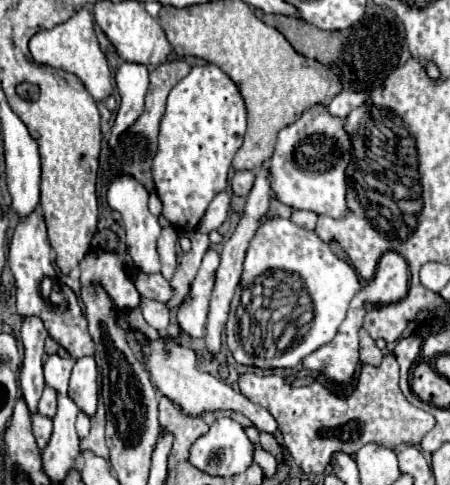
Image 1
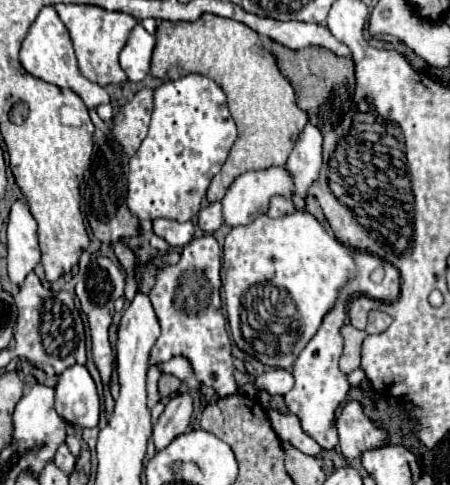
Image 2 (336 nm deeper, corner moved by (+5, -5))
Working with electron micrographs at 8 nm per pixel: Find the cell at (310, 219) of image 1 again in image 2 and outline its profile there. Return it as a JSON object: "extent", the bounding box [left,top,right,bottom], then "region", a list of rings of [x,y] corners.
{"extent":[267,196,293,218],"region":[[[273,196],[269,202],[269,210],[267,216],[269,218],[279,218],[283,214],[289,214],[293,210],[293,200],[291,198],[283,198],[283,196]]]}

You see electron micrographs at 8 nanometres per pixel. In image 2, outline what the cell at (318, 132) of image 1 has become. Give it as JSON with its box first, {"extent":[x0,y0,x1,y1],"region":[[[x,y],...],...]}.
{"extent":[221,166,293,228],"region":[[[273,166],[273,168],[267,168],[267,170],[257,170],[257,172],[245,172],[245,174],[241,174],[241,176],[227,188],[227,194],[225,194],[223,200],[221,200],[225,224],[231,226],[231,228],[249,224],[251,220],[255,220],[257,216],[261,216],[261,214],[267,212],[269,200],[271,200],[271,196],[275,196],[275,194],[281,194],[281,196],[285,196],[285,198],[291,198],[291,194],[293,194],[293,182],[291,182],[291,176],[289,176],[289,172],[287,172],[285,168]]]}

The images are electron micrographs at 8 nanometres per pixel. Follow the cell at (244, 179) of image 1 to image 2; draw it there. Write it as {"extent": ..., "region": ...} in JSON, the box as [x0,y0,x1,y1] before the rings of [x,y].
{"extent":[197,202,223,234],"region":[[[213,202],[213,204],[205,206],[197,216],[197,226],[203,232],[209,232],[209,234],[213,234],[217,228],[221,228],[221,224],[223,224],[223,214],[221,214],[221,204],[219,202]]]}

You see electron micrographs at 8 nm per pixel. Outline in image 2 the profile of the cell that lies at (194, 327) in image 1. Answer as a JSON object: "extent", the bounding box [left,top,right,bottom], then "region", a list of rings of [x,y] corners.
{"extent":[149,234,237,398],"region":[[[211,234],[193,238],[183,248],[177,264],[161,266],[159,270],[155,270],[157,284],[151,288],[149,298],[161,324],[161,336],[151,350],[149,366],[167,362],[173,356],[185,356],[193,368],[195,378],[201,384],[215,388],[215,392],[225,398],[237,394],[237,384],[233,378],[235,368],[231,356],[231,340],[227,336],[225,316],[221,312],[219,270],[219,244]]]}

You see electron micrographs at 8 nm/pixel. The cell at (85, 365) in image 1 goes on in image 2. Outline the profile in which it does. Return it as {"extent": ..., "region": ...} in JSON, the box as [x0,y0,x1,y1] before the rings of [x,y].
{"extent":[55,366,99,428],"region":[[[69,366],[55,386],[55,410],[73,426],[93,428],[99,422],[97,386],[85,366]]]}

